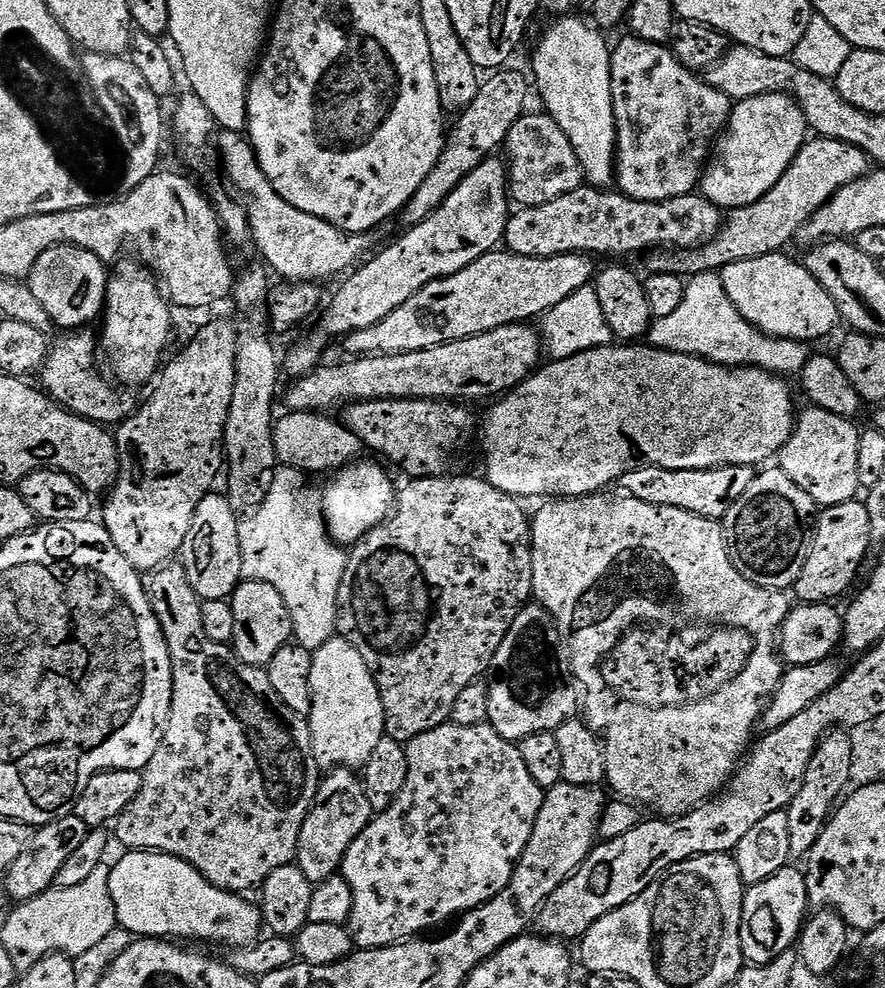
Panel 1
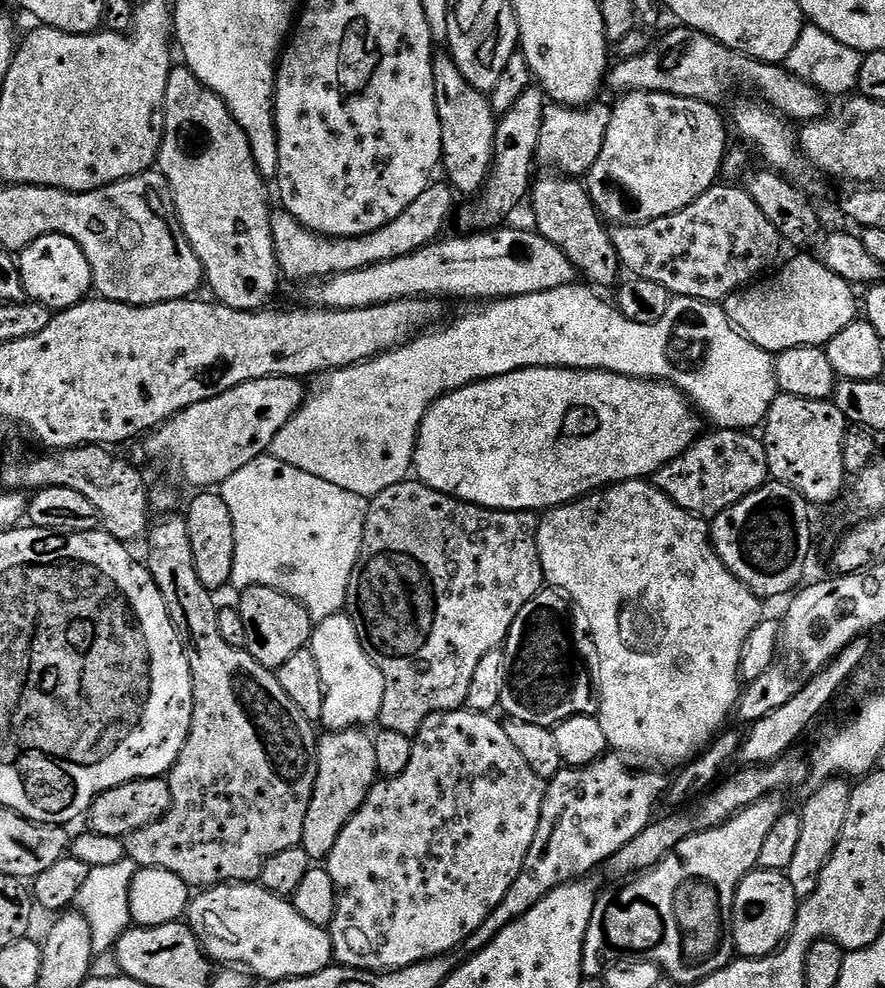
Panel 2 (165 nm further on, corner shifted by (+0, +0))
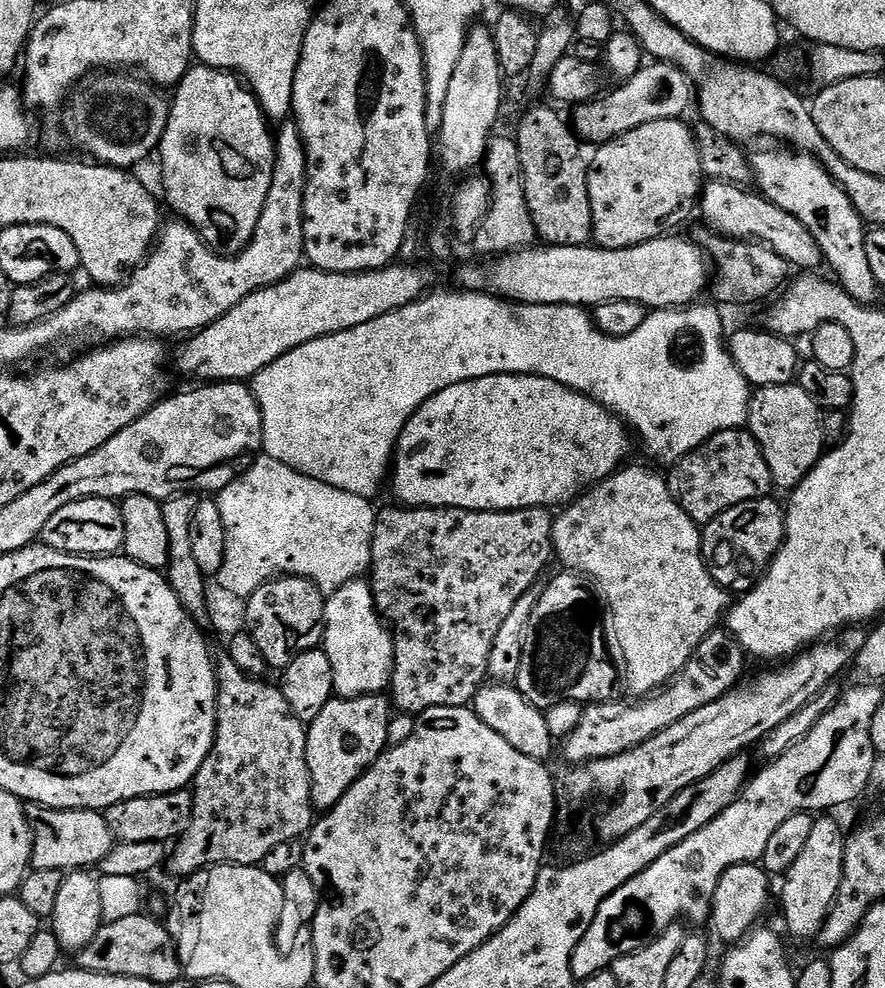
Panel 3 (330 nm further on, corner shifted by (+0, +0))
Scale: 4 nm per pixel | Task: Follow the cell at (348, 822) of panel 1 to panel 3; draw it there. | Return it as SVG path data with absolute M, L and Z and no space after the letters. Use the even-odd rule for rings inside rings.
M384 694L358 698L334 698L326 702L322 714L307 725L306 766L310 766L312 806L327 810L334 805L362 778L362 774L389 747L388 723L394 717L389 697Z

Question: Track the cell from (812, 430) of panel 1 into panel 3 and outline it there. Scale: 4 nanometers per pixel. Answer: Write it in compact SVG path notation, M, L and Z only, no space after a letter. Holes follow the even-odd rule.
M796 382L759 389L752 397L746 428L758 442L777 489L797 488L826 451L822 410Z

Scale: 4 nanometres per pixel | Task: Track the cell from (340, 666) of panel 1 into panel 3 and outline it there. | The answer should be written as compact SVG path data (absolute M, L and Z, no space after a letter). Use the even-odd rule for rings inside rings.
M367 579L346 582L346 586L325 599L322 647L334 670L337 697L349 700L383 693L392 682L395 645L391 631L376 610L372 586Z

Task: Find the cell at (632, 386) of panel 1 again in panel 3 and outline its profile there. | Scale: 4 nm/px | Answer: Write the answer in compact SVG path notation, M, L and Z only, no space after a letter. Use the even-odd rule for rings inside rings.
M487 376L486 378L474 378L470 382L458 382L454 386L446 386L446 390L442 390L438 394L434 394L434 398L430 398L420 409L410 418L410 422L406 422L406 430L402 430L400 442L396 445L396 454L394 463L390 469L390 488L396 491L396 496L401 505L410 508L465 508L466 510L478 510L479 512L509 512L510 510L518 510L519 508L547 508L555 509L555 504L559 506L567 506L576 499L577 496L584 495L593 484L606 479L617 471L625 463L624 460L628 456L628 436L630 440L630 432L626 427L625 421L616 416L613 412L609 412L607 408L603 408L598 402L594 402L589 396L583 396L580 392L570 390L566 386L562 386L558 382L554 382L545 376Z

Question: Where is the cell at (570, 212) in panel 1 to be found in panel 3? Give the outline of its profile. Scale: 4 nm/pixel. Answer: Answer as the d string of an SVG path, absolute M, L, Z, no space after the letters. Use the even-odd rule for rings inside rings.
M708 230L698 237L698 243L714 269L710 292L716 295L717 305L756 304L771 292L779 293L789 283L790 265L784 261L782 254L766 244L758 244L754 240L731 240L728 236L713 234Z

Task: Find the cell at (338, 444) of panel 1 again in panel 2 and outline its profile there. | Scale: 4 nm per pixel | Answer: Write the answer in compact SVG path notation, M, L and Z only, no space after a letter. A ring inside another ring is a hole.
M573 282L566 286L558 286L558 290L546 290L538 294L526 294L498 300L481 307L484 308L481 312L468 312L465 316L458 317L457 320L450 321L451 319L449 319L439 326L433 326L421 332L420 335L412 337L407 344L401 344L400 347L392 348L380 356L364 360L360 364L351 364L345 368L334 368L331 372L325 372L311 381L312 388L310 384L310 391L307 393L304 405L293 414L290 422L286 422L286 426L282 426L282 430L278 430L270 449L270 455L278 458L278 462L286 462L286 466L295 466L297 470L303 470L306 474L314 474L314 478L322 478L324 481L332 483L333 486L339 486L342 490L350 490L350 494L358 494L365 498L377 496L382 494L382 490L386 490L386 486L398 486L398 482L409 479L414 468L412 455L416 453L416 439L420 433L420 423L435 400L439 400L448 392L465 388L467 384L476 384L480 380L489 380L495 376L510 374L523 368L581 368L582 370L617 372L623 376L637 376L640 380L662 380L666 384L673 384L679 392L683 392L694 405L695 411L707 423L709 420L717 429L756 430L763 425L770 406L778 395L773 353L754 346L754 342L750 342L741 332L736 331L726 318L724 309L719 303L677 296L666 310L666 314L662 314L662 318L658 318L658 322L635 324L630 322L630 318L623 316L619 308L613 306L609 301L608 305L602 297L595 296L595 294L600 295L583 283Z

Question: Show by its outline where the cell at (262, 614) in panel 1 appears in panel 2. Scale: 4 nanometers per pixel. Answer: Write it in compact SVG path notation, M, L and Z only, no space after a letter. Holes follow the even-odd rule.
M257 584L243 589L239 596L238 610L242 614L242 623L246 626L246 651L263 668L278 669L282 662L286 662L293 654L298 654L298 650L309 647L314 621L294 598Z

